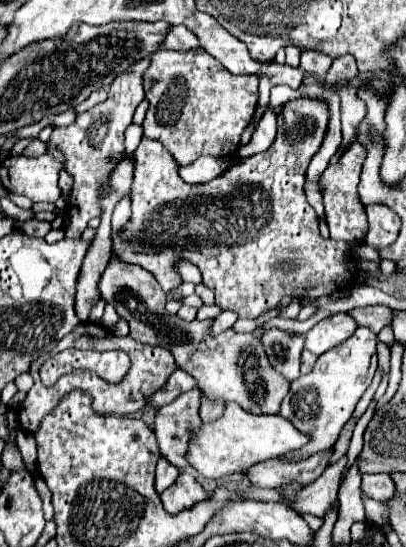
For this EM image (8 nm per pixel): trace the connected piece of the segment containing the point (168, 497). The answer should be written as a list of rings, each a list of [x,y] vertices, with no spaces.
[[[181,474],[175,484],[171,484],[163,494],[163,508],[169,514],[177,514],[189,506],[193,506],[197,500],[207,500],[207,492],[203,490],[203,486],[193,476],[189,474]]]

